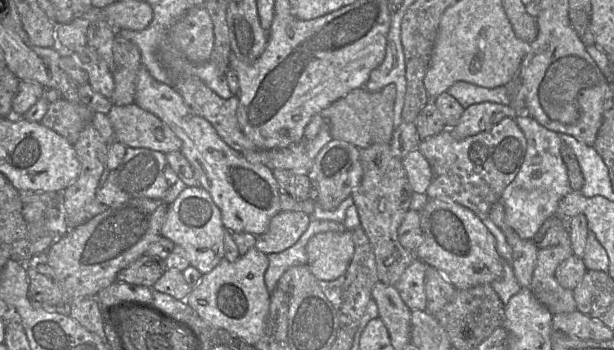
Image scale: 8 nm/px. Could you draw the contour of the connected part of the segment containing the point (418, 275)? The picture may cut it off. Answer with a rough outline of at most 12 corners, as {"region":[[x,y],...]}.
{"region":[[415,259],[394,285],[410,310],[426,310],[427,265]]}

